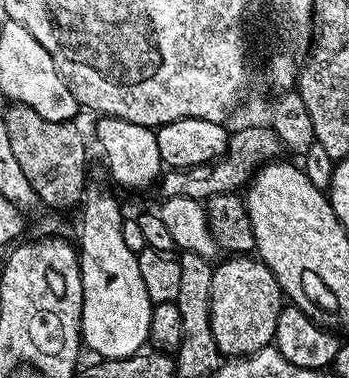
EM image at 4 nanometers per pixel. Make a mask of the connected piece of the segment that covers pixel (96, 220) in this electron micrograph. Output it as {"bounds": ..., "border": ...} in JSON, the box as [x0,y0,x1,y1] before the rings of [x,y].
{"bounds":[80,195,151,360],"border":[[[94,195],[90,200],[85,200],[86,208],[82,211],[82,243],[80,242],[80,262],[82,264],[82,322],[80,324],[80,339],[90,351],[95,351],[99,360],[103,359],[123,359],[139,354],[147,346],[150,338],[150,309],[151,302],[148,297],[148,289],[144,289],[144,280],[140,277],[140,265],[137,254],[124,245],[124,233],[122,232],[122,220],[124,212],[118,208],[118,203],[110,195]]]}

